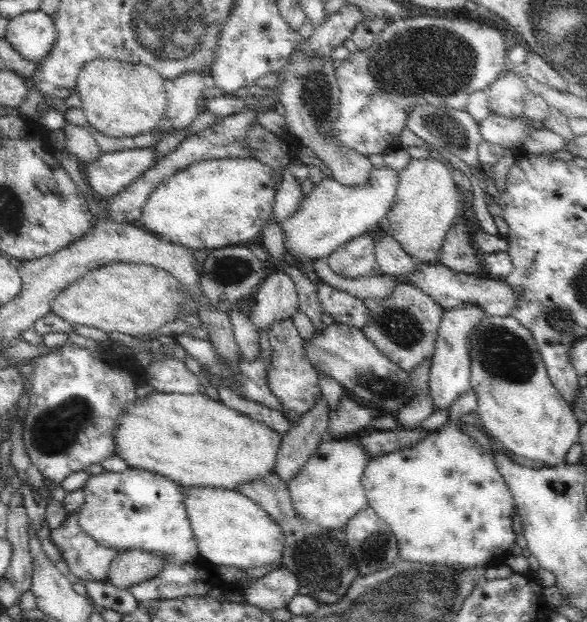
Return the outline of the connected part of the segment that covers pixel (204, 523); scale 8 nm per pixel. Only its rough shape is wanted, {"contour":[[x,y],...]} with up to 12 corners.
{"contour":[[185,486],[199,553],[283,567],[283,532],[239,490]]}

